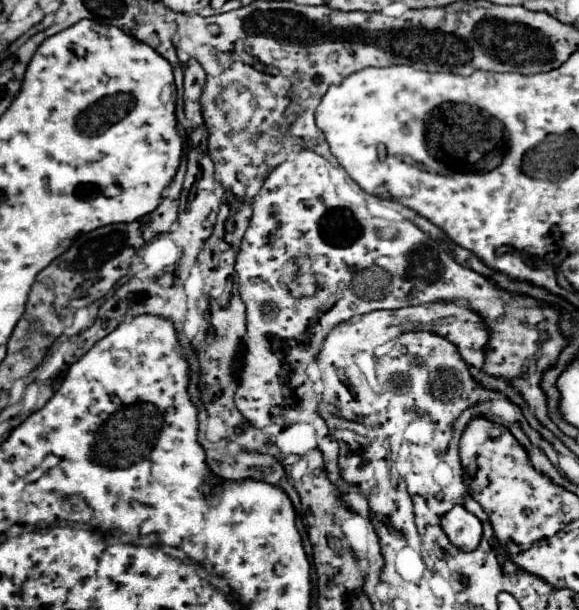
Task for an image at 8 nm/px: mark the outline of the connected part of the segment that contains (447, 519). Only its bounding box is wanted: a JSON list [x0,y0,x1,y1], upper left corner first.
[440,508,482,552]

